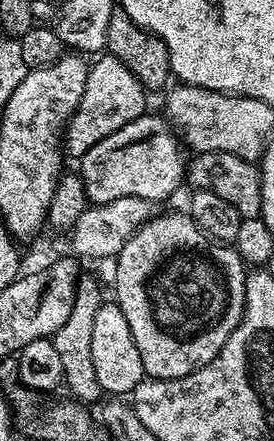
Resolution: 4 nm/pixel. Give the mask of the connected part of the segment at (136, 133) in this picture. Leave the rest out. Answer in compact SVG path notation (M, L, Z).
M148 117L136 118L118 132L98 140L94 148L78 159L78 173L84 181L89 203L101 206L134 196L159 204L179 188L180 182L182 186L186 178L186 154L182 143L163 117Z

